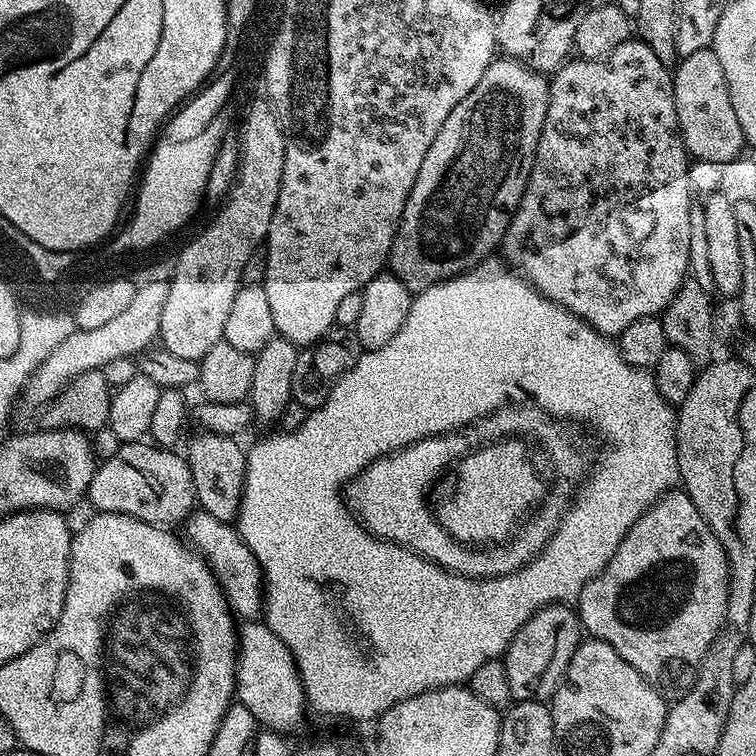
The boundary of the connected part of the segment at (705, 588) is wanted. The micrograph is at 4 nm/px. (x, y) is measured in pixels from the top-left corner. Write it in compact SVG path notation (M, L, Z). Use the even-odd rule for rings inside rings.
M673 490L644 511L622 538L618 550L614 550L614 558L593 580L586 582L578 601L578 615L583 631L591 639L614 646L661 693L683 694L696 680L702 654L706 654L726 618L727 593L728 563L722 542L718 542L702 514L698 514L698 506L690 502L687 492Z

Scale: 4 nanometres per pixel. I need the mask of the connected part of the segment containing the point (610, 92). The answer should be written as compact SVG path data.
M629 38L622 42L618 50L601 60L572 58L551 73L546 118L536 147L536 160L532 164L532 173L528 175L528 185L522 194L518 210L512 215L502 241L502 256L509 268L519 272L543 296L570 310L591 328L609 338L619 337L620 332L638 318L660 316L688 276L690 210L694 207L694 193L688 181L690 157L678 126L672 78L669 65L658 62L654 50L650 50L650 46L646 46L639 38Z

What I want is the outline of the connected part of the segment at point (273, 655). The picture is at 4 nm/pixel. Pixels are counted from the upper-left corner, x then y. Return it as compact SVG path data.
M245 620L238 628L238 659L236 662L236 691L235 699L254 714L257 725L265 729L288 734L291 728L296 728L304 720L306 713L306 701L304 698L304 687L300 681L300 675L296 669L296 663L292 652L281 642L278 634L268 629L267 624L260 620Z

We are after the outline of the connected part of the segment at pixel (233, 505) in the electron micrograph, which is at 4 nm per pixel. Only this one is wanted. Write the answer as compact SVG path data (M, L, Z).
M201 431L188 444L186 459L190 466L190 474L194 474L194 490L196 503L206 514L219 520L235 521L240 515L240 499L244 493L244 471L248 465L245 449L236 445L237 441L231 436L219 436L213 432Z

